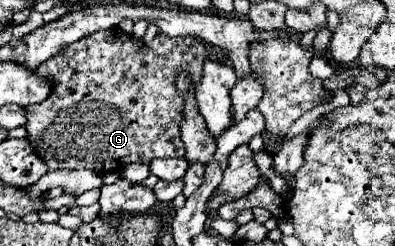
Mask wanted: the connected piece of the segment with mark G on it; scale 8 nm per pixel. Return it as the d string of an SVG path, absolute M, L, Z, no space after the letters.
M148 27L146 35L142 39L134 39L132 35L126 35L120 29L108 29L108 31L96 31L84 39L80 39L78 43L68 45L68 49L64 49L60 55L56 55L54 59L48 59L48 63L42 63L36 73L38 75L48 75L48 79L52 79L56 83L56 91L52 91L52 95L38 105L28 107L28 123L26 123L26 131L28 131L28 139L32 141L34 151L48 163L50 171L56 169L92 169L96 173L110 173L110 171L118 171L120 163L130 165L130 163L150 163L156 157L184 157L184 143L180 139L180 119L182 119L182 109L184 109L184 99L180 99L180 91L176 91L174 79L178 75L178 71L188 71L192 75L192 83L198 83L200 79L200 71L206 59L206 45L202 45L198 39L194 37L166 37L164 33L160 33L156 27Z

